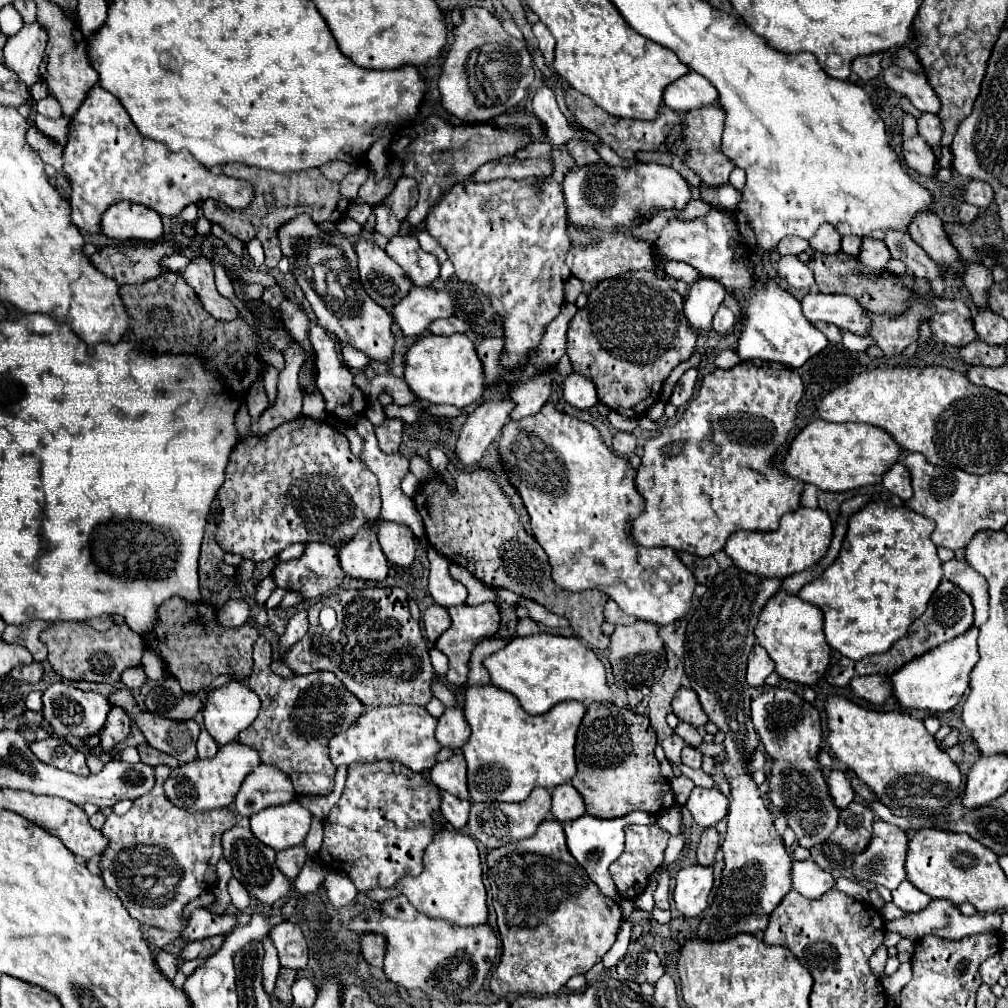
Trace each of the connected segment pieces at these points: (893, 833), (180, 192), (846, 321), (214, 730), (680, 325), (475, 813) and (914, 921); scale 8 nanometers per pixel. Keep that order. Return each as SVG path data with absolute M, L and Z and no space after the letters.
M874 820L872 828L874 828L872 840L866 846L866 850L854 858L852 872L854 872L856 880L860 880L860 882L868 882L874 886L882 884L888 890L896 890L900 886L900 882L906 878L904 860L906 860L906 850L908 850L908 834L902 828L898 828L890 822L884 822L884 820Z
M94 84L70 120L68 144L64 148L64 178L72 186L72 222L88 234L100 232L100 218L116 202L136 202L156 210L160 216L176 218L184 206L202 200L218 200L234 210L246 208L246 180L212 174L190 152L170 152L164 144L138 132L120 100Z
M806 294L800 304L806 320L812 324L822 320L840 330L868 336L870 318L866 318L864 308L846 294Z
M228 682L208 694L204 708L204 724L218 746L238 738L258 716L260 700L240 682Z
M654 270L602 280L568 326L568 356L576 374L596 384L602 404L626 418L642 418L658 402L664 380L696 350L696 332L682 316L684 298Z
M534 788L534 792L524 802L518 802L518 804L506 804L506 802L472 804L466 828L488 850L494 850L498 846L504 846L504 844L512 842L512 840L530 838L536 832L538 824L548 818L550 806L552 806L552 796L546 788Z
M932 900L922 912L916 914L904 914L898 920L892 920L886 924L886 930L890 932L898 932L902 938L910 938L910 940L920 940L922 936L940 936L944 940L962 940L966 936L974 936L974 934L982 934L982 932L992 932L992 930L1000 930L1002 924L1002 916L1000 914L990 914L990 912L976 912L974 916L964 916L956 904L948 902L948 900Z

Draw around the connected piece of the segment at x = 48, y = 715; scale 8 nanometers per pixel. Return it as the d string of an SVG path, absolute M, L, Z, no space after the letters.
M54 682L42 694L42 718L44 722L48 722L48 726L52 728L52 734L56 734L58 738L64 738L70 734L84 740L88 736L98 734L106 722L108 712L110 712L110 702L102 694L82 692L64 682Z

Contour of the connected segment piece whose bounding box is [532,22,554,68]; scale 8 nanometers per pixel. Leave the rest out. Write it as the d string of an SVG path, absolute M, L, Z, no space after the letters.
M536 22L536 24L532 26L532 32L534 32L534 36L538 38L538 48L540 48L540 52L544 54L548 68L552 68L552 62L554 62L554 38L552 38L550 30L548 30L542 22Z

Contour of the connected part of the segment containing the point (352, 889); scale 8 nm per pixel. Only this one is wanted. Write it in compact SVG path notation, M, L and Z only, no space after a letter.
M328 872L326 880L324 880L324 888L328 892L328 900L332 902L332 906L340 908L340 906L346 906L346 904L352 904L356 900L356 886L354 882L346 876L346 872Z

